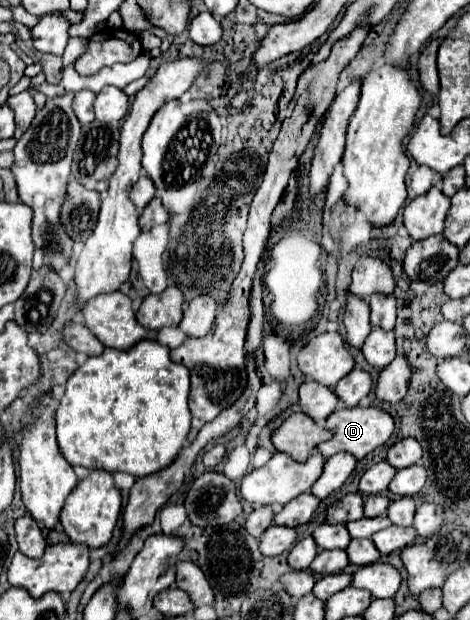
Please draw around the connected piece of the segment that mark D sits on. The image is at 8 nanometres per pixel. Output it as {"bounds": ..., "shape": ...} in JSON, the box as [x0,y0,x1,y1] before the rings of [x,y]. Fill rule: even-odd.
{"bounds":[317,406,395,460],"shape":[[[355,406],[355,408],[341,408],[341,410],[337,408],[327,418],[325,428],[331,430],[333,436],[331,436],[331,440],[327,440],[327,442],[317,446],[319,454],[323,454],[323,458],[329,458],[329,456],[333,456],[337,452],[349,452],[357,460],[361,460],[369,452],[373,452],[375,448],[383,446],[391,438],[393,430],[395,430],[395,422],[393,422],[391,414],[387,414],[387,412],[379,410],[379,408],[371,408],[371,406],[369,408],[359,408],[359,406]]]}

